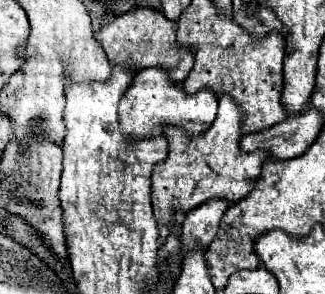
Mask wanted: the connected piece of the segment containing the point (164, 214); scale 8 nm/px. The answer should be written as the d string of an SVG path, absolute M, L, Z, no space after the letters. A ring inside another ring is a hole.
M220 95L218 115L214 123L200 135L188 137L182 127L168 125L164 135L170 145L168 159L154 165L154 213L160 225L160 235L166 235L166 223L170 223L170 211L190 211L200 203L224 197L230 201L244 199L260 175L264 161L270 157L264 149L246 153L240 149L242 133L242 107L230 99L230 95Z

